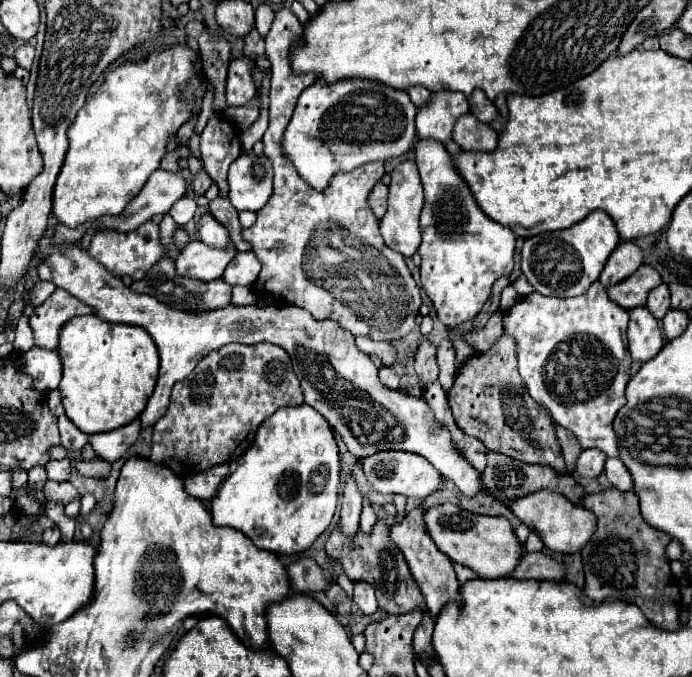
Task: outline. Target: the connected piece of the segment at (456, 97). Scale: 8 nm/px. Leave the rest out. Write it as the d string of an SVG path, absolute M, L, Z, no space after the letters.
M461 92L431 94L429 102L425 106L419 106L417 110L417 136L447 142L451 138L455 120L467 112L469 104L465 94Z

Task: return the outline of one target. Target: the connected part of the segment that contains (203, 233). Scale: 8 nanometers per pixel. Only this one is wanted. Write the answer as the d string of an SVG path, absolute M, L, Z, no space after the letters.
M205 214L199 222L199 240L209 246L221 246L221 224L211 214Z

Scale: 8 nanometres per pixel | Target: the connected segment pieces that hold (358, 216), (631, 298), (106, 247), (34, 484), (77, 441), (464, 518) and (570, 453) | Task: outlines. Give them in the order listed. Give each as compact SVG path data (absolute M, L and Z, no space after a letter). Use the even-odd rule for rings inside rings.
M281 8L275 14L273 26L265 38L267 56L273 64L273 76L271 76L271 94L269 94L269 98L271 98L269 128L263 136L263 144L265 144L265 156L269 156L269 160L273 162L275 190L273 190L273 196L269 198L269 202L257 212L257 222L251 228L243 230L243 238L249 244L253 244L253 252L257 254L257 258L263 264L263 270L261 270L255 286L259 292L273 296L277 300L277 304L279 302L281 304L297 304L299 308L305 308L307 312L311 312L315 320L339 322L353 336L367 334L373 340L385 340L385 342L397 340L397 338L409 334L413 330L413 326L417 324L421 292L405 264L405 258L399 252L393 252L391 248L387 248L383 244L383 238L379 234L379 220L367 204L367 198L369 198L373 186L383 176L383 162L369 162L369 164L363 164L361 168L355 168L349 172L337 172L333 176L333 180L329 182L329 186L323 192L319 192L307 180L303 180L299 176L295 166L283 156L283 150L281 150L283 132L293 116L297 98L317 78L317 74L313 74L313 72L305 72L305 74L293 72L293 68L289 64L289 54L291 54L289 48L297 46L303 40L301 32L303 32L303 26L299 24L297 16L289 8ZM331 224L339 226L341 230L347 230L349 236L343 236L347 240L339 240L337 234L331 236L331 228L329 228Z
M641 264L629 280L623 280L621 284L615 284L613 288L607 288L607 294L615 304L619 304L625 310L645 306L647 294L661 284L661 276L655 268Z
M149 220L133 232L97 232L91 240L89 256L101 262L115 276L131 276L131 280L141 280L159 258L167 256L167 252L159 242L159 226Z
M35 466L28 471L28 486L36 490L42 490L47 481L44 467Z
M65 414L59 416L59 432L61 432L61 446L69 452L79 452L87 444L87 438L89 438Z
M455 504L433 506L423 514L425 530L437 544L437 548L451 558L451 562L459 562L471 570L475 570L481 578L501 578L507 576L515 566L523 552L523 546L513 534L513 528L507 518L479 516L467 510L457 508Z
M555 426L555 428L557 428L557 438L559 438L559 444L561 444L561 450L563 450L563 458L565 458L565 464L567 464L567 472L573 474L581 446L575 440L573 432L569 432L567 428L561 428L561 426Z

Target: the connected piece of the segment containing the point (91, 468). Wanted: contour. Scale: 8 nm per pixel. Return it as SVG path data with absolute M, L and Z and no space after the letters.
M91 460L89 464L75 462L73 464L73 470L77 470L83 476L97 476L97 478L101 478L103 474L107 474L111 470L111 464L105 464L103 460Z

